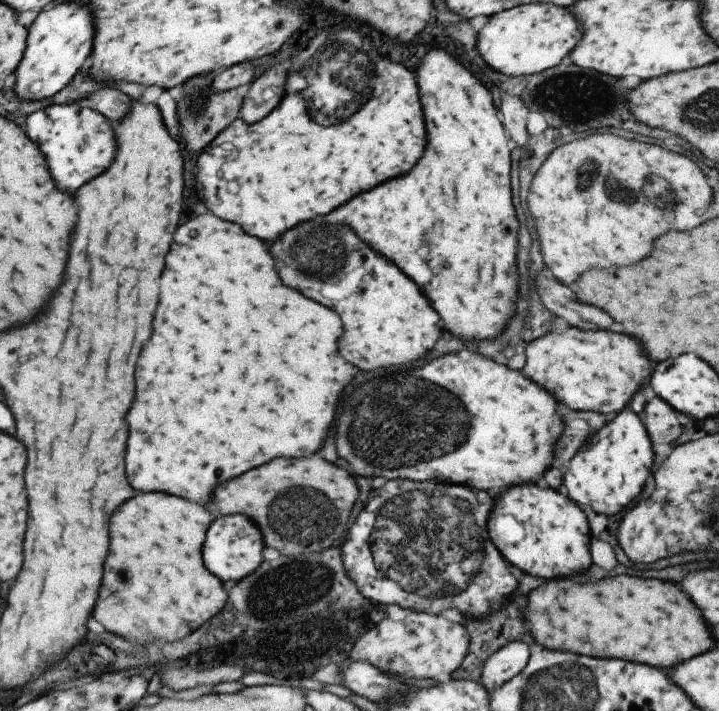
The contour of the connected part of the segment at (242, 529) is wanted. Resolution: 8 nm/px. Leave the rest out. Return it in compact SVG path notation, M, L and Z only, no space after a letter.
M243 514L216 515L205 533L201 548L201 559L205 568L221 582L239 582L250 575L261 564L261 551L265 548L263 536Z

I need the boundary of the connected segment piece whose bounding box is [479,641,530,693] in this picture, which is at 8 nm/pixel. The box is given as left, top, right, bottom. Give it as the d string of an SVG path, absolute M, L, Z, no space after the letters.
M521 641L508 642L497 652L493 652L481 668L480 684L487 693L495 692L519 674L529 658L527 645Z

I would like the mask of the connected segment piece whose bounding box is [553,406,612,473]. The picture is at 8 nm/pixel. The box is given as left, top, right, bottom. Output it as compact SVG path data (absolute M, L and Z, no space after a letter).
M561 406L559 414L563 420L563 432L559 434L559 440L553 444L553 466L564 473L573 454L585 444L593 432L603 428L607 421L612 419L612 415L589 411L571 412L565 406Z

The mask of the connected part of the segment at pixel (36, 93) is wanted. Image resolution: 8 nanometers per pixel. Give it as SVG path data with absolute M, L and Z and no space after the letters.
M67 1L52 3L40 11L27 28L27 44L15 68L15 96L19 100L41 101L62 89L91 53L92 12L85 5Z

